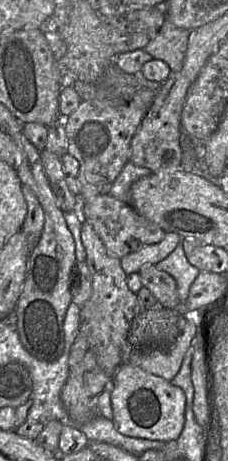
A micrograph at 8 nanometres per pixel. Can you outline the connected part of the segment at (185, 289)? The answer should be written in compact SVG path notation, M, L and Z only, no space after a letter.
M179 242L174 251L165 259L158 262L156 267L169 273L175 279L181 302L188 298L190 287L201 272L187 259L182 242Z

